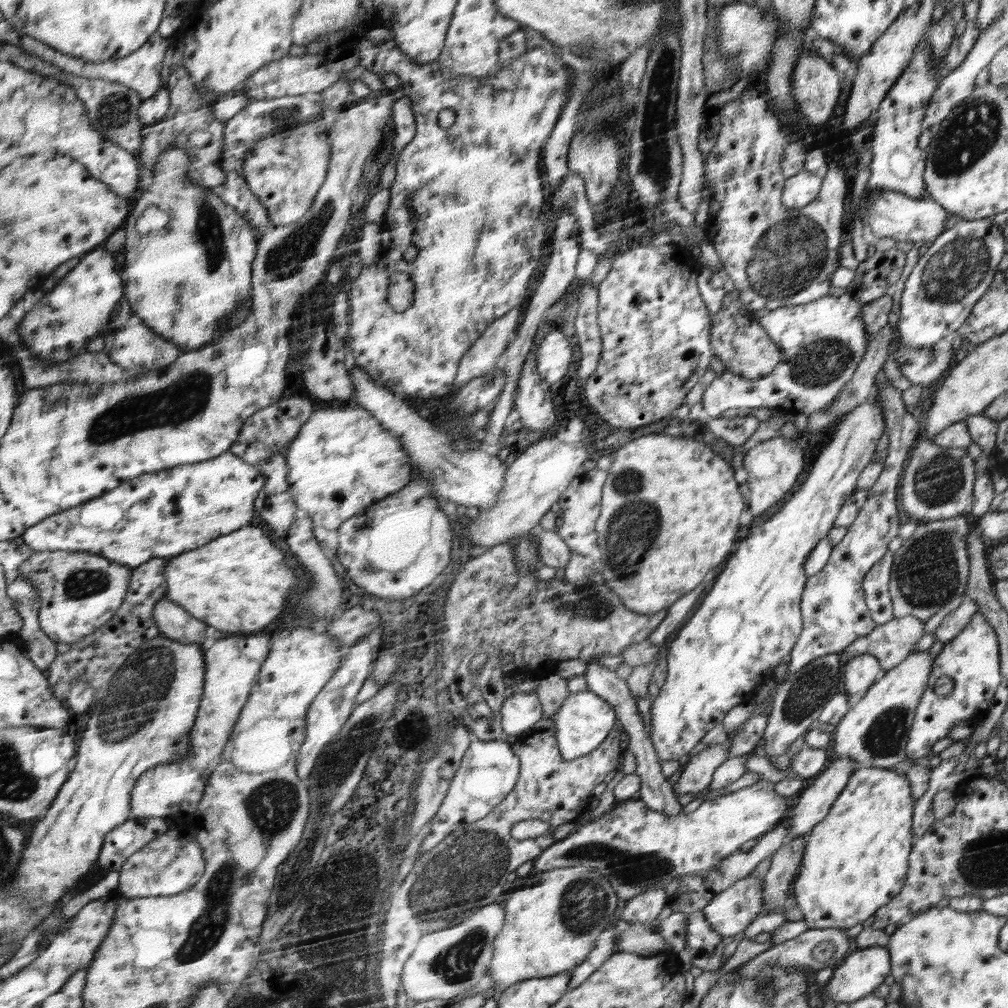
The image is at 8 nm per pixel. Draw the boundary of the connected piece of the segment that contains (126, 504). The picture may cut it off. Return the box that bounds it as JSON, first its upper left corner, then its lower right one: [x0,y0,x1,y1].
[23,450,266,568]

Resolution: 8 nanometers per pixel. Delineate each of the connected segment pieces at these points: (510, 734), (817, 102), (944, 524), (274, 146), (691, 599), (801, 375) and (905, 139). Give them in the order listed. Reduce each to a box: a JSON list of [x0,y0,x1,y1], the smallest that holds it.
[[501,691,542,739],[793,56,840,124],[889,516,970,620],[246,119,331,225],[647,571,719,645],[701,293,868,418],[868,19,980,200]]

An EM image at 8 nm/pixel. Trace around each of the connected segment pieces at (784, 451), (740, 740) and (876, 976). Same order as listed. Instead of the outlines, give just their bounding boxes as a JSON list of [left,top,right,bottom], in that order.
[[743,436,802,518],[729,714,766,758],[824,946,891,1004]]

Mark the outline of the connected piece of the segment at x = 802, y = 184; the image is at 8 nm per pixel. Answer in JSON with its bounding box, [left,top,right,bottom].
[782,170,823,209]

